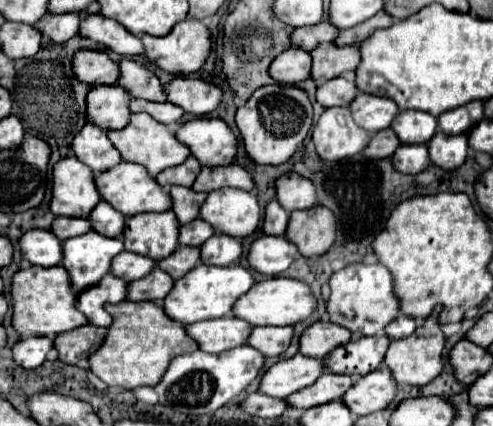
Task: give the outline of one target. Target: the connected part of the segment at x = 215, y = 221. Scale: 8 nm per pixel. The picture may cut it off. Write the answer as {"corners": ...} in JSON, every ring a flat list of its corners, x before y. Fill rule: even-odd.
{"corners":[[220,188,208,194,200,208,200,218,210,222,218,232,246,238,260,224,260,202,256,190]]}

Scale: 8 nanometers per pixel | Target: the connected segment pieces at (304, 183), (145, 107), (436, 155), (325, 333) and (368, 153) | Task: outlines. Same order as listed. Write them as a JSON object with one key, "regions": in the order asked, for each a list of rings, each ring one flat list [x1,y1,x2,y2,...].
{"regions":[[[296,172,284,174,276,180,276,198,286,212,308,210,318,204,314,182]],[[132,100,130,104,132,112,148,112,150,116,154,116,158,122,162,124,174,124,180,122,184,112,182,108,178,108,176,104,164,102,164,104,156,104,156,102,148,102,148,100]],[[438,130,430,140,430,160,444,170,460,168,468,158,468,140,464,134,450,136]],[[314,322,302,336,300,336,300,352,312,358,324,358,334,348,352,340,352,332,332,324,332,322]],[[384,128,382,132,376,132,370,140,370,144,364,150,366,158,388,158,396,152,396,148,402,142,398,140,398,136,394,136,392,128]]]}

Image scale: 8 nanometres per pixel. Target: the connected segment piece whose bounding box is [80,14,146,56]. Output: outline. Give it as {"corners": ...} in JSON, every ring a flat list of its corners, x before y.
{"corners":[[100,14,82,18,80,36,90,38,94,42,100,42,100,44,104,44,106,48,110,48,118,54,128,54,128,56,146,54,144,44,138,36,134,36,132,32,122,28,122,24,118,24,110,18,104,18]]}

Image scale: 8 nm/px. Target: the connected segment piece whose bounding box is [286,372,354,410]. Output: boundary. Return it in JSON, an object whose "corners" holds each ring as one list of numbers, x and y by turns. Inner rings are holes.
{"corners":[[324,372,310,388,304,388,304,390,292,394,290,398,286,398,286,402,292,408,300,408,300,410,322,406,322,404,328,404,332,400,342,398,352,384,354,384,352,376]]}

